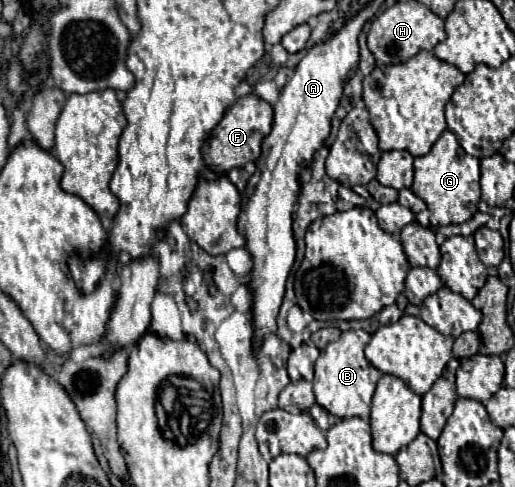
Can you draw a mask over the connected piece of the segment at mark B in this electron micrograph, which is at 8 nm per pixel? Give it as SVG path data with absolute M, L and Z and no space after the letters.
M363 329L359 331L343 331L341 337L333 343L329 343L319 359L315 361L315 397L317 403L327 409L331 415L347 419L347 417L361 417L369 419L369 407L371 407L371 397L375 391L375 385L381 377L381 371L377 371L369 361L365 363L363 349L369 343L371 335L365 333Z

